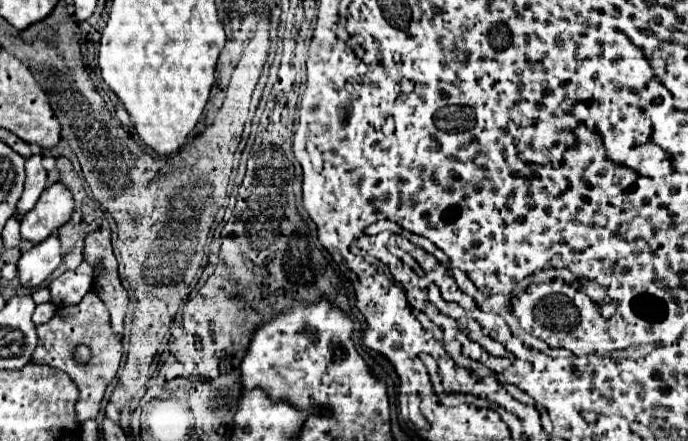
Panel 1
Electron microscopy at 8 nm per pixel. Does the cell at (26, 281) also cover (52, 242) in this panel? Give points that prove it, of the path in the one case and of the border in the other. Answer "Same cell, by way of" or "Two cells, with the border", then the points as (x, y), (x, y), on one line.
Same cell, by way of (27, 275)

